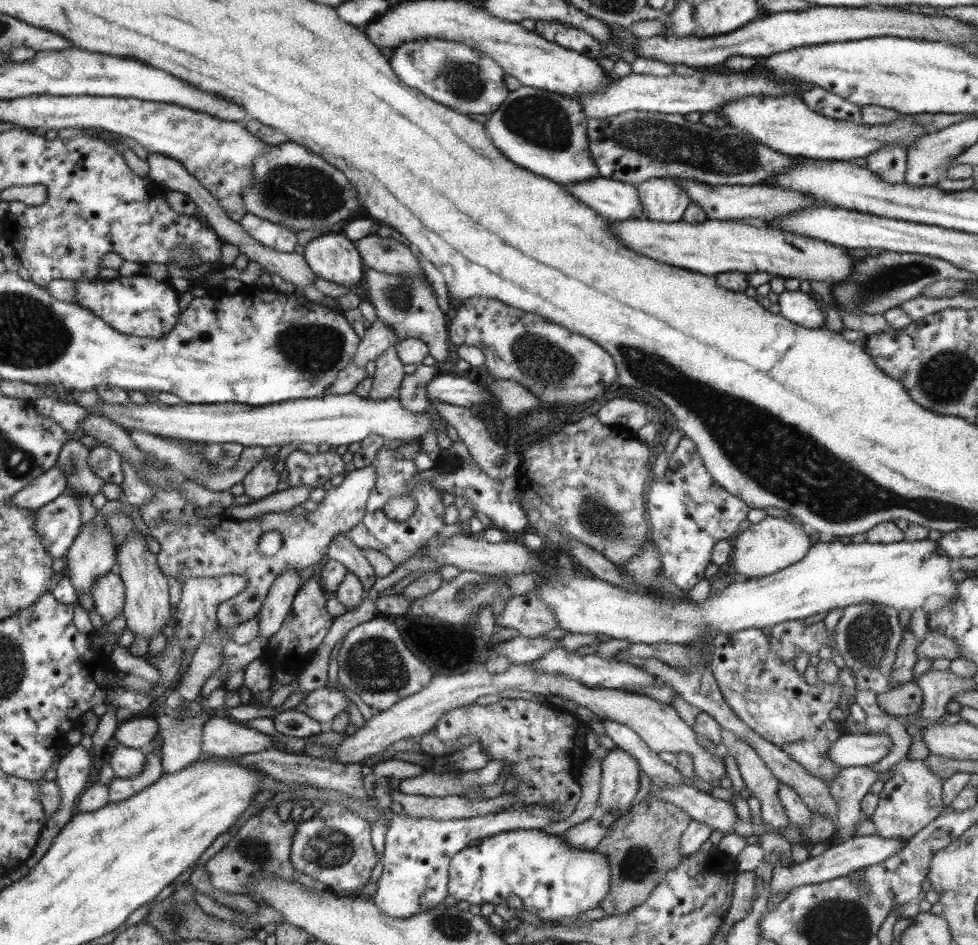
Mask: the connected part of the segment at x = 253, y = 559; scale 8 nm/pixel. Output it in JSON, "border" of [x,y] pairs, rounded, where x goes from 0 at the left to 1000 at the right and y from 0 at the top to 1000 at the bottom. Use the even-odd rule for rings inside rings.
{"border":[[[146,478],[148,491],[150,495],[158,495],[163,502],[167,502],[167,506],[175,512],[173,516],[169,514],[154,514],[158,525],[154,527],[154,531],[146,533],[146,535],[138,535],[144,542],[144,548],[150,552],[152,557],[152,571],[156,571],[158,580],[161,580],[161,597],[165,601],[165,605],[169,605],[169,610],[177,610],[181,616],[187,614],[197,614],[197,612],[220,612],[220,610],[251,610],[253,612],[253,622],[248,622],[242,631],[234,633],[232,637],[224,639],[222,643],[222,656],[224,662],[228,667],[236,667],[242,665],[244,660],[265,652],[267,648],[267,639],[271,637],[271,631],[275,626],[275,622],[279,620],[279,616],[283,614],[283,610],[287,605],[296,605],[296,603],[312,603],[314,599],[328,599],[328,595],[334,593],[334,584],[336,584],[336,576],[340,576],[340,569],[359,563],[365,554],[369,554],[371,544],[373,544],[373,531],[377,521],[381,521],[381,516],[385,514],[385,497],[381,493],[369,495],[369,497],[359,497],[357,502],[353,502],[351,510],[347,514],[340,514],[336,521],[332,521],[330,531],[326,531],[326,535],[316,544],[316,546],[300,546],[296,542],[277,542],[277,544],[265,544],[269,546],[267,550],[236,550],[230,544],[220,544],[220,546],[206,546],[203,538],[199,533],[195,533],[187,523],[185,516],[189,512],[189,506],[185,502],[181,502],[181,497],[177,497],[177,493],[173,493],[173,489],[161,489],[161,485],[156,485],[156,478]],[[273,563],[283,563],[285,569],[289,571],[287,580],[279,586],[273,588],[269,584],[263,582],[263,574],[265,567],[273,565]]]}

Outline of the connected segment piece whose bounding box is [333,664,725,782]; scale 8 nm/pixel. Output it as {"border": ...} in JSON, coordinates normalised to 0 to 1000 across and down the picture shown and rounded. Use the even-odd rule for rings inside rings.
{"border":[[[488,703],[484,711],[473,711],[473,713],[459,713],[459,715],[443,715],[443,722],[439,722],[433,730],[404,743],[400,749],[381,756],[373,768],[369,768],[359,781],[351,777],[353,783],[345,787],[343,802],[347,808],[367,808],[379,798],[394,796],[402,785],[410,781],[428,781],[430,777],[437,777],[441,770],[445,770],[445,764],[457,756],[463,749],[473,749],[475,745],[484,745],[490,737],[500,737],[500,734],[510,734],[512,730],[535,730],[543,734],[553,734],[555,739],[561,737],[574,737],[590,747],[598,747],[602,753],[606,753],[615,762],[631,764],[637,768],[643,768],[662,789],[666,796],[702,796],[709,806],[711,806],[711,821],[719,823],[721,828],[735,828],[741,821],[741,808],[737,808],[733,802],[725,800],[721,794],[713,789],[711,775],[704,772],[704,768],[692,758],[690,749],[680,747],[672,741],[662,739],[660,734],[649,734],[649,732],[639,732],[639,730],[629,730],[629,728],[600,728],[592,724],[590,720],[572,715],[572,713],[557,713],[549,711],[545,703],[531,703],[531,705],[520,705],[512,713],[502,713],[498,705]]]}

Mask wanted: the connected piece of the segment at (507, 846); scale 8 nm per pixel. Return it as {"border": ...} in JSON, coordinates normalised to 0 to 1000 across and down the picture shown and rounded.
{"border":[[[518,878],[510,880],[502,887],[494,887],[484,897],[473,897],[471,902],[461,906],[459,919],[459,933],[457,933],[457,948],[463,948],[467,954],[478,954],[480,959],[494,959],[502,957],[504,961],[514,957],[518,948],[529,948],[535,957],[535,967],[547,967],[555,978],[572,978],[578,971],[590,971],[600,963],[612,961],[619,946],[623,946],[623,910],[608,899],[592,899],[584,897],[578,883],[563,885],[553,878]]]}

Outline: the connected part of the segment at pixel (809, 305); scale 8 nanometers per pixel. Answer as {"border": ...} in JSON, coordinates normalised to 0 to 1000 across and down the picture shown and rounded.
{"border":[[[819,307],[799,309],[794,324],[799,326],[799,334],[811,343],[821,347],[844,347],[846,334],[835,326],[827,311],[821,311]]]}

